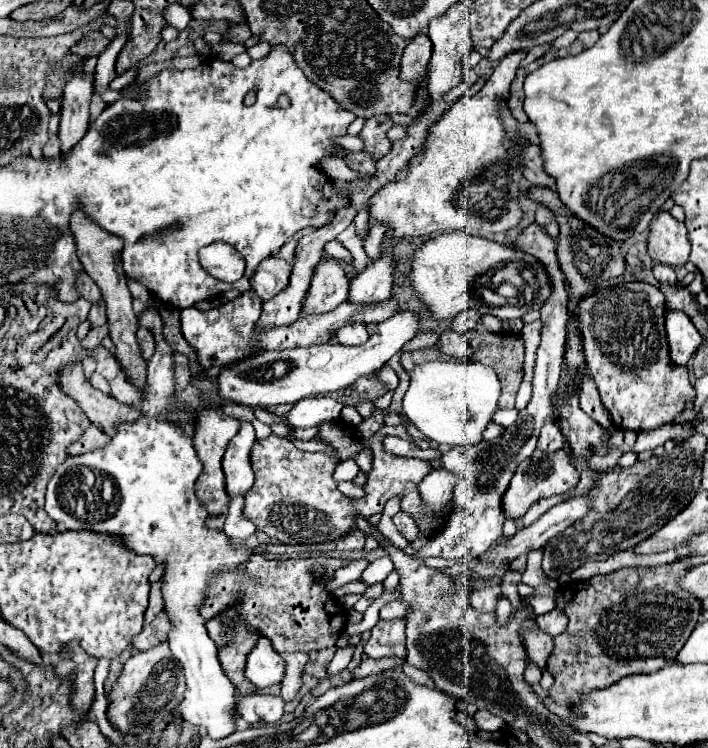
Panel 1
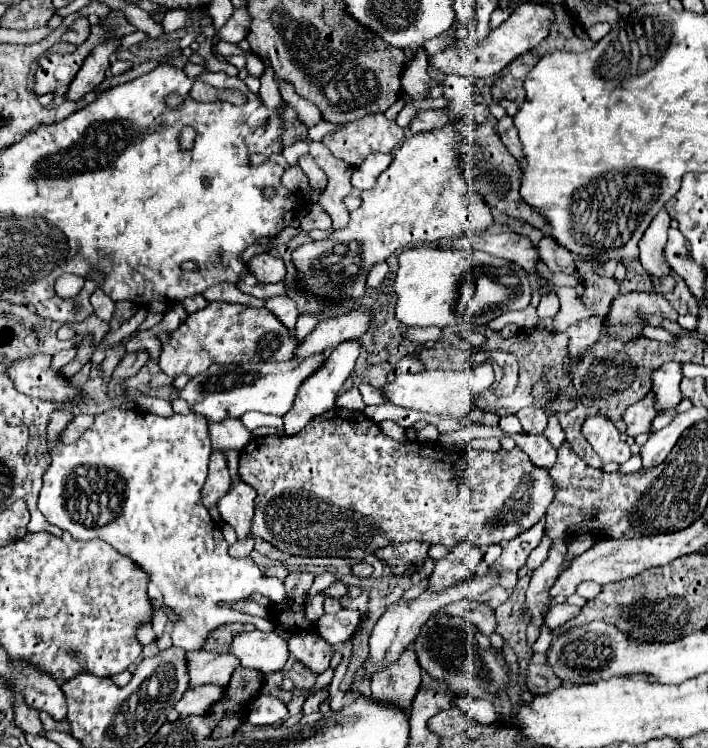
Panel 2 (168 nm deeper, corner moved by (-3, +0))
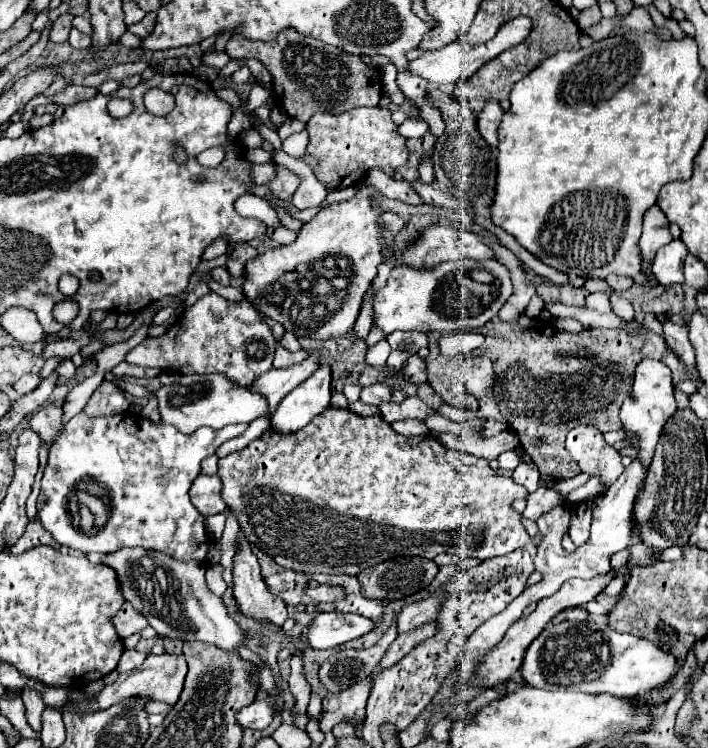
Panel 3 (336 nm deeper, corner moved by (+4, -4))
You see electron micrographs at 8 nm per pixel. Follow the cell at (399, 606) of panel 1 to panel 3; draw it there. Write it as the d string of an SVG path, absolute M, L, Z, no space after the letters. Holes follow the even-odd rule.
M370 674L368 680L366 678L358 680L356 684L352 684L342 692L328 694L322 702L324 720L320 720L320 730L330 732L330 728L342 720L348 720L350 724L356 724L358 720L362 720L372 684L374 684L374 676Z

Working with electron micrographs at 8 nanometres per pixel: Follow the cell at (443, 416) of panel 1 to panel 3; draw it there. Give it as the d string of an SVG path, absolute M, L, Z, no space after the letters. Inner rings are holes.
M372 384L372 386L362 388L360 400L364 404L370 404L370 406L380 406L382 402L390 402L392 400L392 390L386 384Z

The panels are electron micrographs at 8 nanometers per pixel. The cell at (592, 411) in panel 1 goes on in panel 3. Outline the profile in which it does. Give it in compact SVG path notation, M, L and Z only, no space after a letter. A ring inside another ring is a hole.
M580 424L570 430L566 436L566 450L578 462L582 472L600 476L606 486L624 472L620 452L606 444L604 434L592 424Z

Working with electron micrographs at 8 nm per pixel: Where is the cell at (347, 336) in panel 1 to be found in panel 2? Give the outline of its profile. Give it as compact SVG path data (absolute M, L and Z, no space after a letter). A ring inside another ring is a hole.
M349 340L345 344L339 344L329 356L327 360L307 378L307 382L303 382L299 386L299 396L295 398L295 404L291 406L291 410L283 416L283 432L285 434L297 434L301 432L315 416L331 410L335 406L335 398L345 382L345 378L351 374L353 366L355 366L355 360L359 356L359 342L357 340Z

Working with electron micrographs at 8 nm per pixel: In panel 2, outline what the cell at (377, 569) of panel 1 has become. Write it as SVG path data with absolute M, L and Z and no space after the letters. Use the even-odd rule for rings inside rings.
M319 593L306 605L305 617L310 623L316 622L324 614L323 603L326 598L327 595Z

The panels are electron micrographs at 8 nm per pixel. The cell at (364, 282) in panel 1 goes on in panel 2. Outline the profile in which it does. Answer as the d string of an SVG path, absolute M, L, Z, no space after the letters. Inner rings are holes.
M363 308L345 310L335 318L327 318L315 326L315 330L295 350L295 360L303 360L313 354L329 354L335 346L347 340L361 338L369 328L369 312Z

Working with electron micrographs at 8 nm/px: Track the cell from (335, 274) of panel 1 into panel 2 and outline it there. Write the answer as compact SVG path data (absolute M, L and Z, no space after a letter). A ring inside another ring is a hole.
M313 314L299 316L297 326L295 326L295 336L297 336L297 340L303 340L307 334L311 334L313 328L315 328L315 324L317 324L317 316L313 316Z

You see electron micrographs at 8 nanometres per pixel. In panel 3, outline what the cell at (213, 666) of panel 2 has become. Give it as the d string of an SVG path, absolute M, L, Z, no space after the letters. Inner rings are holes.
M150 654L144 660L144 664L138 666L136 670L120 674L114 684L106 686L96 696L96 700L84 700L80 690L72 690L68 700L78 704L78 712L86 712L86 710L92 710L92 708L110 708L112 704L116 704L116 702L120 702L120 700L124 700L128 696L148 696L150 700L160 700L160 702L166 702L166 704L176 704L180 694L182 694L182 688L184 688L186 672L188 672L186 670L186 660L184 660L182 654L178 654L178 656L174 656L174 654L160 654L160 656Z

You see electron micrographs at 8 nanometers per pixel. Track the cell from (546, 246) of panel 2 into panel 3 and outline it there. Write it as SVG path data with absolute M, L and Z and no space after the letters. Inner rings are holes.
M560 284L560 302L566 306L584 306L586 290L584 288L574 288L572 284Z

